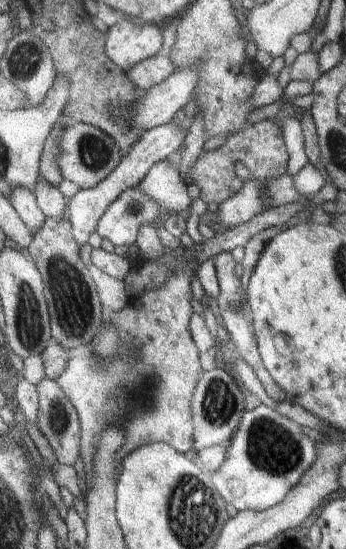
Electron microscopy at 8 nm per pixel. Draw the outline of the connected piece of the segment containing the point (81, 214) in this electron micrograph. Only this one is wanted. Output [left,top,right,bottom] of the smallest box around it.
[68,122,188,246]

